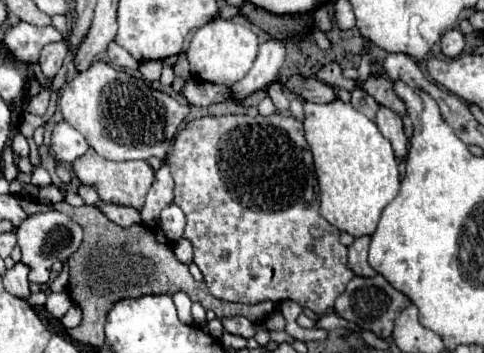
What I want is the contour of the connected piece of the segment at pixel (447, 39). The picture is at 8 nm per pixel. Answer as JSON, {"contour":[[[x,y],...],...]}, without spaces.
{"contour":[[[458,29],[446,31],[446,33],[442,35],[440,49],[442,49],[444,57],[448,57],[448,59],[460,57],[460,55],[464,53],[464,35],[462,35]]]}

